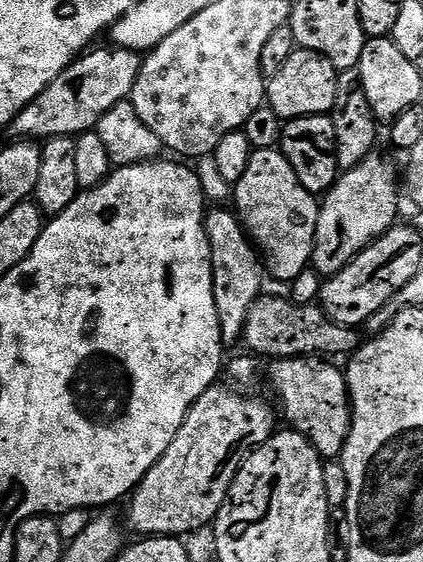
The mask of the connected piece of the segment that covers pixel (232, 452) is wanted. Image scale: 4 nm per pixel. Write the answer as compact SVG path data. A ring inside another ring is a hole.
M215 385L209 387L209 389L191 405L190 411L184 417L184 421L172 441L172 445L168 445L168 449L160 457L160 461L156 461L156 465L152 465L152 469L142 478L141 483L134 488L132 494L129 496L128 504L130 503L130 508L126 511L126 519L130 522L132 530L139 531L139 536L186 537L189 531L198 531L201 527L209 528L211 524L213 524L214 518L218 515L218 511L222 508L223 501L226 500L226 495L230 491L230 482L234 480L236 473L242 468L242 463L245 461L247 455L255 451L261 443L267 443L271 435L275 434L276 426L274 427L274 415L276 419L276 411L273 406L270 408L262 399L249 399L249 397L246 396L249 394L243 393L241 390L231 389L229 386L226 386L227 388L222 386L223 385Z

